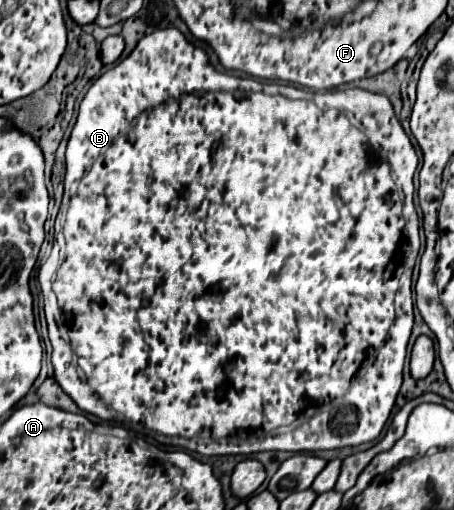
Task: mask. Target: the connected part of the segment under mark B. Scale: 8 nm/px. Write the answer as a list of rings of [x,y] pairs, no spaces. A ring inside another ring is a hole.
[[[166,28],[166,30],[158,30],[152,32],[148,36],[144,36],[136,48],[130,52],[128,58],[124,58],[122,62],[118,62],[116,66],[112,66],[110,70],[106,70],[102,76],[98,76],[94,80],[94,84],[90,86],[90,90],[86,92],[84,100],[80,102],[80,110],[78,110],[78,118],[76,124],[72,128],[72,134],[68,138],[68,146],[66,146],[66,168],[80,168],[84,170],[84,176],[80,178],[78,190],[72,194],[70,200],[70,208],[66,214],[66,224],[60,224],[60,232],[54,240],[54,250],[50,254],[50,258],[46,260],[46,264],[40,266],[40,288],[42,288],[42,296],[44,296],[44,312],[46,312],[46,322],[48,322],[48,334],[50,334],[50,342],[52,342],[52,364],[54,364],[54,378],[56,382],[62,386],[62,390],[76,402],[76,406],[88,414],[94,414],[102,420],[118,420],[118,422],[128,422],[132,430],[146,434],[148,438],[154,438],[160,444],[168,444],[168,446],[180,446],[186,448],[188,452],[196,452],[200,456],[226,456],[226,454],[252,454],[252,452],[262,451],[288,451],[288,452],[312,452],[312,450],[334,450],[344,448],[344,446],[358,446],[364,442],[372,442],[380,436],[392,406],[396,402],[396,396],[400,392],[400,384],[402,384],[402,368],[404,368],[404,360],[406,360],[406,346],[410,340],[410,332],[414,325],[414,303],[411,298],[410,278],[412,278],[412,270],[416,264],[418,257],[418,248],[420,248],[419,222],[418,215],[414,206],[413,196],[415,191],[413,184],[414,172],[418,168],[418,156],[410,138],[406,136],[404,128],[400,126],[398,118],[394,116],[392,104],[386,96],[374,94],[374,92],[366,92],[360,88],[335,88],[329,91],[309,92],[306,89],[298,88],[292,84],[283,83],[268,83],[256,82],[252,78],[236,78],[236,76],[228,76],[222,72],[216,72],[210,64],[208,64],[208,56],[202,48],[196,48],[194,44],[190,44],[184,34],[176,28]],[[318,406],[316,414],[320,416],[300,416],[304,412],[308,412],[308,408]],[[240,428],[256,428],[250,430],[258,432],[258,438],[246,440],[246,436],[242,434],[240,440],[236,440],[236,432]]]

